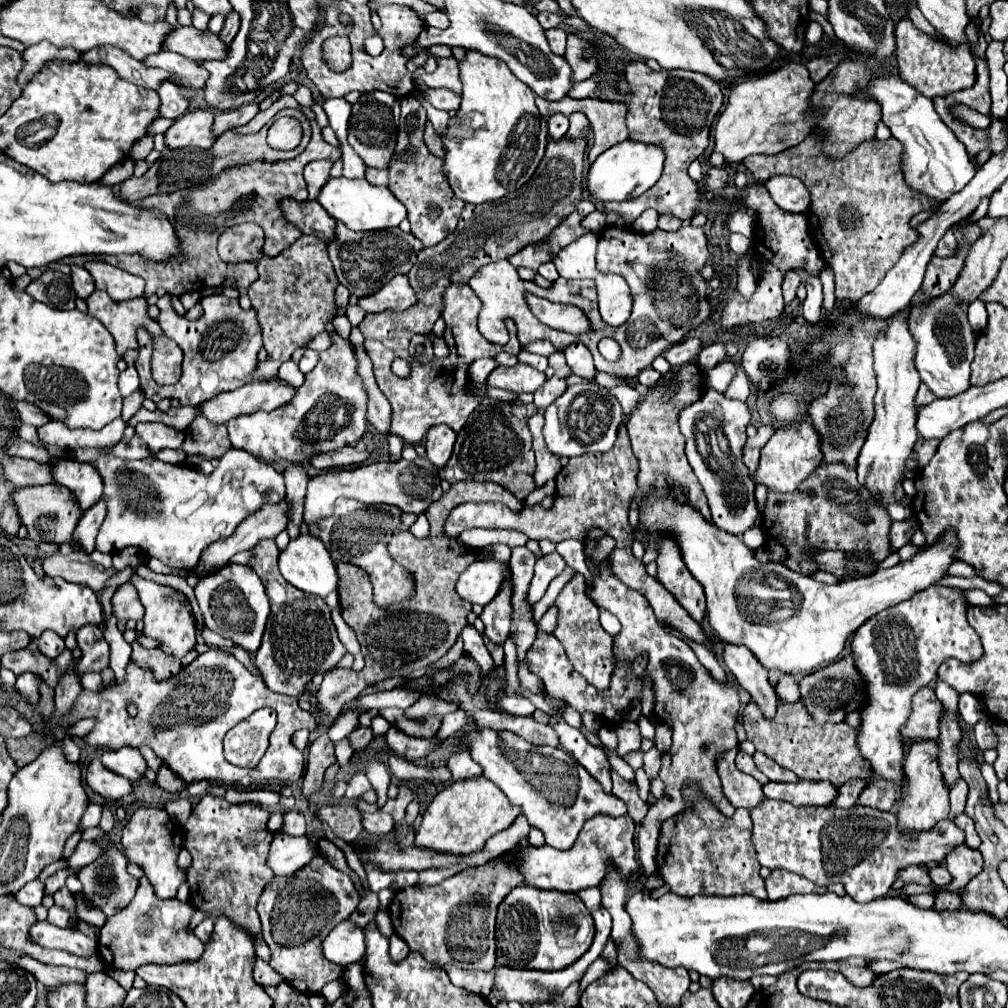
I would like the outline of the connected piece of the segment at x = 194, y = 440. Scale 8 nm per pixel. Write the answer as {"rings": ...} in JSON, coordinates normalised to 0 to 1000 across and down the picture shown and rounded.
{"rings":[[[196,412],[185,426],[185,436],[181,439],[181,445],[187,453],[196,451],[204,457],[210,457],[222,451],[222,447],[228,441],[230,439],[226,436],[226,428],[222,422],[210,422],[206,420],[206,416]]]}

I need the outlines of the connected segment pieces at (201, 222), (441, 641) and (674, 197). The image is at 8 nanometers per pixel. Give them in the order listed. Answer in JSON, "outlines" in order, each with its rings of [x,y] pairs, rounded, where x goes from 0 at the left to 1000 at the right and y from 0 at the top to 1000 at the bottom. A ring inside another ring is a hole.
{"outlines":[[[[280,94],[264,110],[258,110],[246,124],[236,126],[234,130],[252,132],[252,130],[260,128],[268,120],[268,116],[272,116],[282,106],[294,106],[294,108],[302,110],[308,118],[308,124],[310,124],[310,138],[308,138],[306,146],[296,156],[292,156],[288,160],[248,162],[248,164],[232,166],[232,168],[226,168],[220,174],[204,180],[204,186],[188,186],[188,188],[179,188],[173,191],[159,191],[159,193],[151,193],[151,195],[135,201],[135,205],[157,205],[157,209],[163,209],[163,213],[169,217],[169,221],[175,227],[175,235],[179,237],[179,247],[185,251],[183,257],[171,257],[171,261],[147,261],[147,257],[139,257],[139,253],[75,253],[75,257],[60,257],[56,261],[83,263],[85,259],[91,259],[91,257],[111,261],[119,267],[125,267],[127,271],[139,273],[145,279],[143,295],[151,295],[159,285],[165,287],[169,293],[181,293],[187,289],[200,289],[202,285],[218,285],[218,283],[234,285],[238,289],[246,287],[256,277],[254,265],[252,265],[252,261],[236,261],[236,263],[222,261],[222,267],[220,267],[220,257],[214,251],[214,241],[216,241],[218,229],[222,229],[224,225],[230,225],[234,221],[252,219],[264,231],[262,251],[268,255],[280,251],[300,231],[280,215],[276,199],[280,195],[292,195],[294,199],[304,199],[306,189],[304,189],[304,180],[300,174],[302,166],[313,158],[333,160],[337,156],[337,148],[325,144],[319,138],[319,128],[315,124],[312,124],[310,110],[306,106],[296,104],[290,94]],[[204,275],[206,275],[206,279],[204,279]]],[[[456,477],[446,483],[429,503],[425,503],[423,511],[427,517],[427,533],[423,535],[413,535],[407,527],[395,527],[387,539],[385,547],[393,555],[405,555],[409,561],[405,563],[409,568],[417,564],[417,584],[413,586],[413,592],[397,602],[397,604],[387,604],[379,606],[373,604],[369,596],[369,580],[365,576],[365,570],[349,561],[349,559],[335,559],[335,592],[347,592],[343,596],[345,602],[365,602],[365,604],[347,604],[345,606],[345,616],[347,618],[365,618],[365,660],[359,666],[345,666],[339,662],[327,664],[321,670],[319,682],[313,688],[315,703],[325,717],[319,717],[319,721],[327,721],[333,717],[339,701],[353,693],[365,680],[377,678],[387,672],[399,672],[403,674],[409,666],[413,664],[423,664],[431,656],[435,656],[442,646],[450,640],[454,634],[456,626],[462,622],[462,610],[468,606],[468,600],[462,598],[452,590],[452,574],[454,570],[476,551],[472,545],[466,545],[458,541],[454,535],[444,535],[438,531],[438,521],[440,515],[446,511],[446,507],[462,497],[494,497],[504,501],[508,507],[516,507],[518,499],[500,483],[494,479],[474,479],[474,477]],[[411,557],[417,557],[417,561],[411,561]],[[355,606],[365,606],[365,608],[355,608]]],[[[625,61],[619,70],[623,82],[627,84],[627,96],[623,100],[623,136],[629,140],[637,140],[643,144],[651,144],[659,150],[659,170],[653,182],[643,191],[618,200],[600,201],[598,211],[609,209],[623,223],[636,213],[641,205],[649,205],[653,211],[669,213],[677,219],[687,217],[692,211],[692,203],[696,197],[692,182],[683,176],[683,164],[696,154],[702,144],[702,132],[708,116],[712,114],[718,94],[710,80],[696,72],[669,68],[669,70],[647,70],[639,61]]]]}

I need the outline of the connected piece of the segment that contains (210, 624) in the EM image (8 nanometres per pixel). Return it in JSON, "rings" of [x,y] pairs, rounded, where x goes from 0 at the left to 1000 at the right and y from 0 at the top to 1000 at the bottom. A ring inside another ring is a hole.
{"rings":[[[236,559],[224,561],[212,570],[198,572],[192,582],[192,588],[202,608],[206,624],[210,624],[220,632],[230,634],[232,640],[244,644],[246,648],[252,648],[258,642],[258,634],[268,608],[268,598],[266,598],[264,582],[260,574],[250,566],[250,563]]]}

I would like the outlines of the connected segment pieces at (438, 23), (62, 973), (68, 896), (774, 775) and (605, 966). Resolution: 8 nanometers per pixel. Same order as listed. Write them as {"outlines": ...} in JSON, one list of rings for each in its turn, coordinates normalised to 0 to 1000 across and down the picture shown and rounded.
{"outlines":[[[[431,11],[431,13],[427,13],[427,15],[423,17],[423,25],[427,25],[427,27],[441,29],[442,24],[446,24],[446,22],[440,11]]],[[[22,947],[14,957],[22,959],[24,963],[32,965],[36,969],[38,975],[46,977],[46,979],[54,979],[58,975],[83,975],[85,965],[79,961],[69,961],[69,959],[54,959],[54,957],[44,957],[44,955],[36,955],[36,951]]],[[[62,880],[62,882],[58,882],[54,886],[54,898],[65,902],[69,906],[69,920],[75,920],[77,922],[77,914],[79,912],[75,908],[75,892],[73,892],[73,888],[65,880]]],[[[750,745],[748,749],[748,757],[750,757],[750,761],[764,773],[764,775],[778,775],[778,777],[788,777],[792,771],[790,771],[790,767],[786,767],[786,765],[782,765],[782,763],[778,763],[778,761],[774,761],[768,753],[764,753],[762,749],[758,749],[756,745]]],[[[593,950],[589,955],[585,957],[582,961],[581,965],[578,967],[575,972],[575,980],[576,984],[587,974],[591,973],[599,966],[604,964],[605,956],[601,951]]]]}

